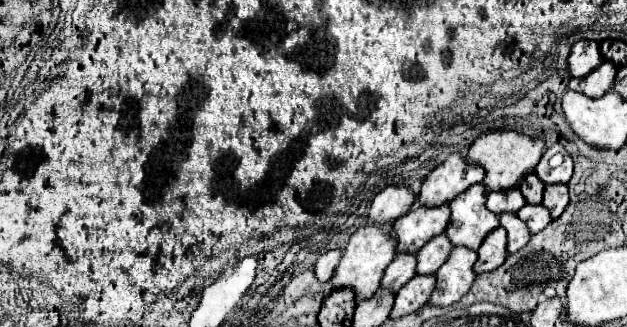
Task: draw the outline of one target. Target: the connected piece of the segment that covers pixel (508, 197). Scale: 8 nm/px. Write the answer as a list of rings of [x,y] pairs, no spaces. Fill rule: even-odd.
[[[510,188],[508,192],[490,192],[488,194],[488,202],[486,202],[486,208],[490,212],[494,212],[496,216],[504,214],[504,212],[512,212],[516,214],[522,206],[526,204],[524,196],[520,194],[518,188]]]

